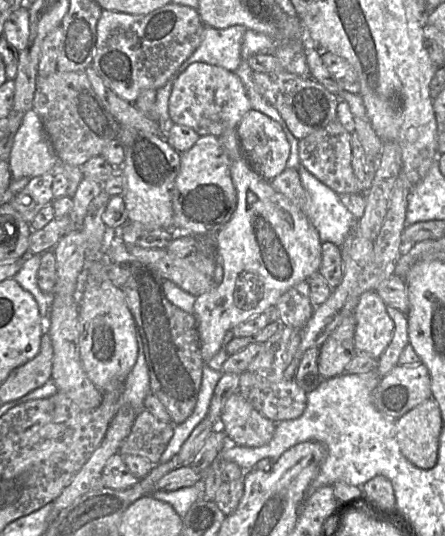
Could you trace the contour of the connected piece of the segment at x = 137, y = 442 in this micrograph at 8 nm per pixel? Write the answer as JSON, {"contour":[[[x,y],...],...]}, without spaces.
{"contour":[[[143,408],[137,412],[131,432],[118,453],[141,456],[157,465],[172,438],[173,429],[173,423],[161,421]]]}

